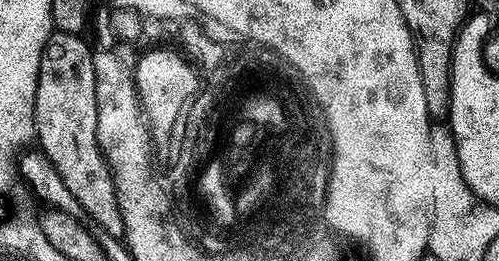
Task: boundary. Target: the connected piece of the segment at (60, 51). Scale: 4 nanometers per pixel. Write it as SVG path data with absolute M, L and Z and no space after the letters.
M53 31L48 37L40 73L38 74L38 86L36 87L36 130L38 133L39 151L58 170L62 182L66 182L66 190L74 194L81 213L93 225L97 224L99 230L105 236L123 237L124 223L122 222L122 210L118 206L116 187L112 181L112 171L108 169L108 162L104 159L104 151L98 142L98 106L96 105L96 75L94 74L93 49L88 49L83 35L75 36L65 32Z

